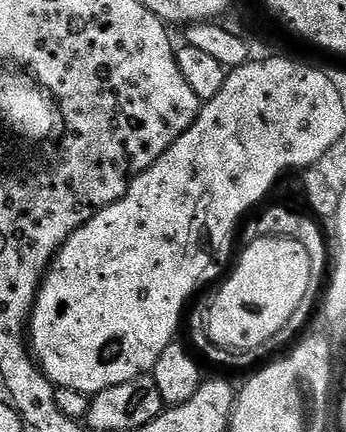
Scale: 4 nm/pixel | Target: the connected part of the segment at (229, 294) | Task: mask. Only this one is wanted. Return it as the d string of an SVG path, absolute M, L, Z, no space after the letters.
M262 235L254 240L258 241L252 242L243 251L238 266L236 261L221 282L222 290L215 295L210 310L204 313L206 334L212 339L212 343L228 351L259 349L264 343L268 343L268 339L272 339L272 335L276 335L276 331L280 331L280 327L284 327L284 323L292 319L292 311L300 307L300 299L304 299L304 295L310 290L308 279L312 275L312 263L308 259L308 251L304 251L301 243L281 235Z

